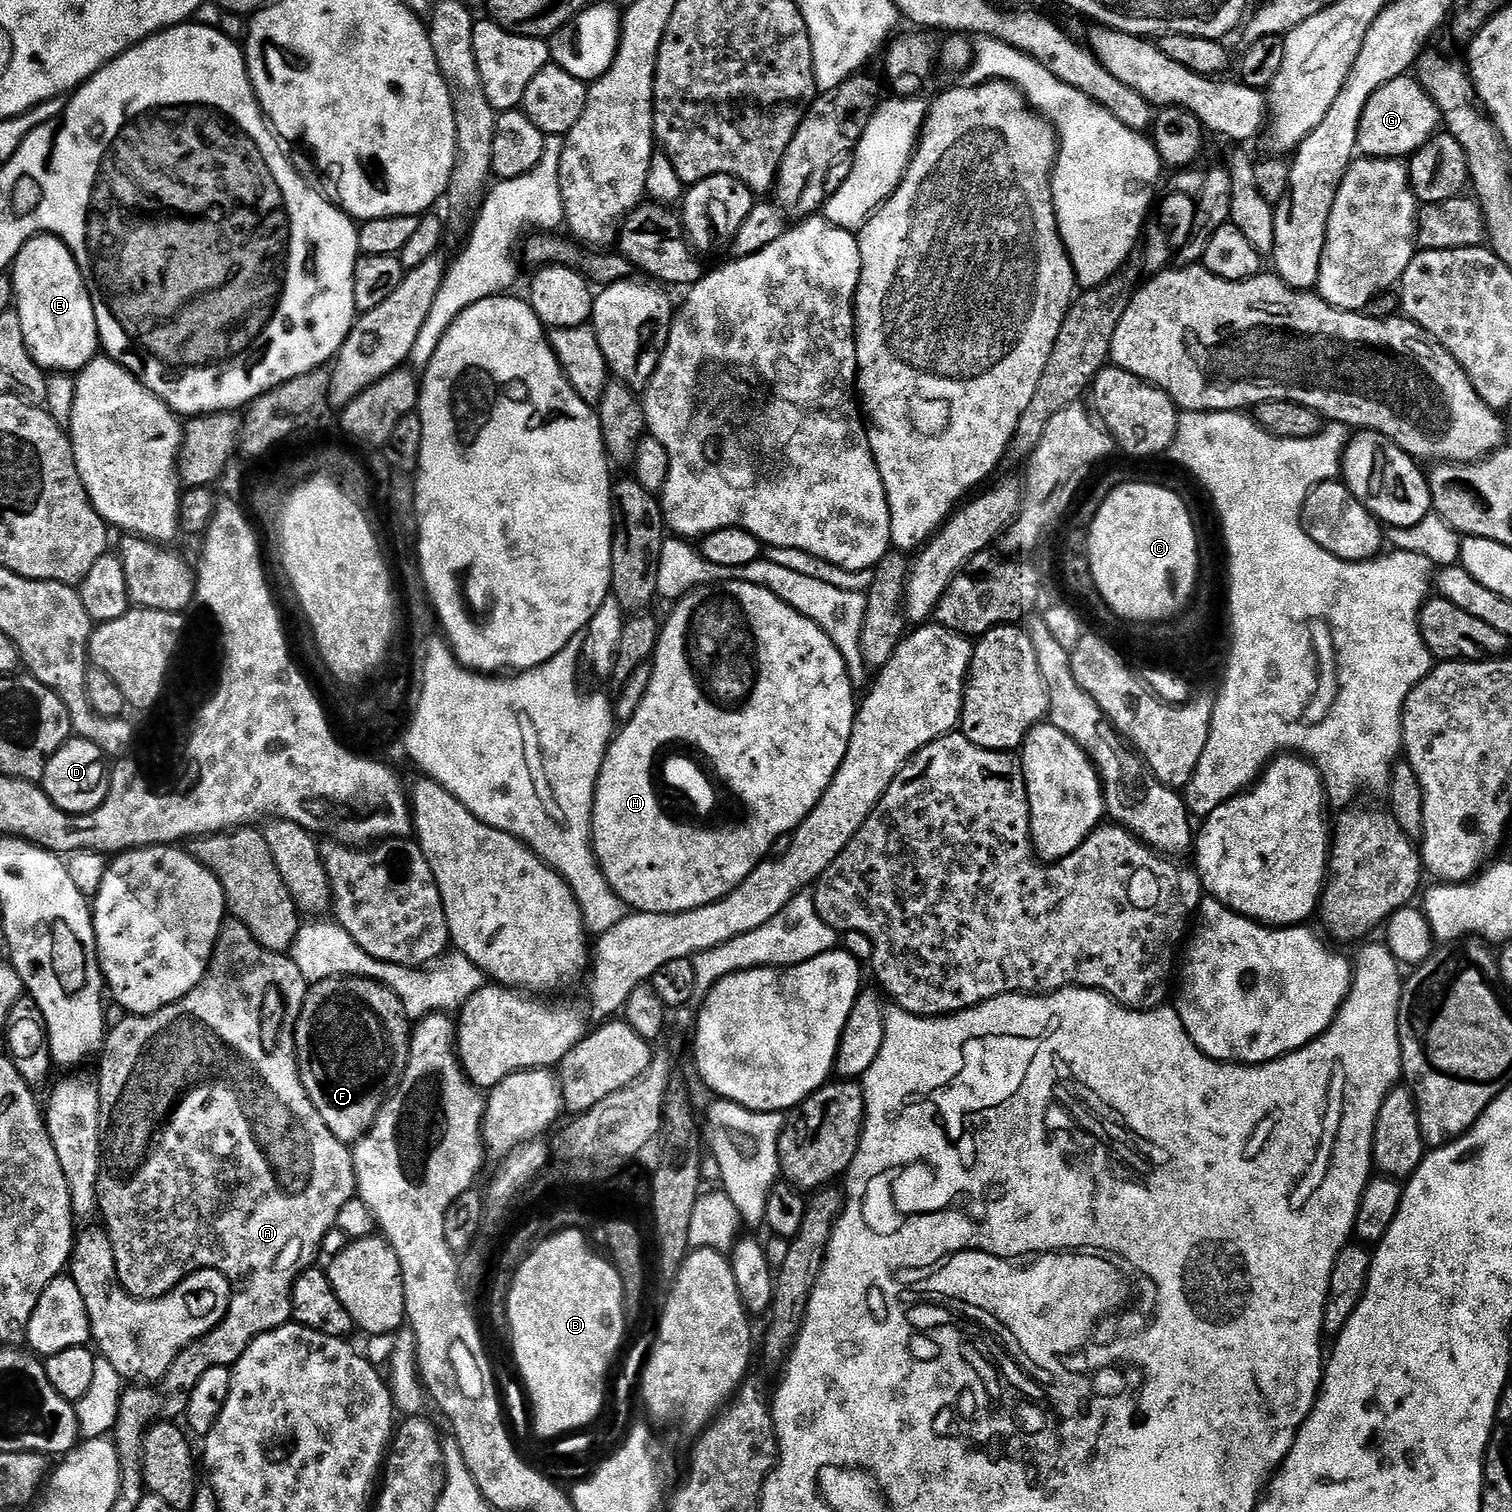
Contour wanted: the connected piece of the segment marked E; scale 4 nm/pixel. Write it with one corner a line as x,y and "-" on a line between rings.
41,234
27,240
20,248
16,259
10,265
14,310
20,319
20,329
24,345
32,355
32,361
40,368
56,372
79,373
101,351
100,338
96,335
96,326
92,318
92,301
88,299
88,290
80,267
74,262
70,250
57,236

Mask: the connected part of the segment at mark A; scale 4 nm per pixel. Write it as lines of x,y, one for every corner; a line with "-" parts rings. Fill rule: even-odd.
232,922
227,925
226,930
221,931
220,939
216,942
216,948
212,951
212,960
208,964
206,974
212,976
204,976
195,986
194,990
190,990
190,994
186,994
181,1000
176,1000
170,1006
166,1006
162,1010
158,1010
153,1016
133,1016
125,1015
124,1021
117,1026
116,1029
107,1033
106,1039
102,1044
100,1056
100,1077
98,1083
100,1086
100,1139
102,1141
102,1151
100,1154
100,1178
98,1181
98,1209
104,1215
102,1221
103,1227
106,1229
110,1242
112,1243
111,1257
116,1262
116,1278
120,1281
120,1285
124,1287
124,1291
136,1297
137,1300
155,1300
157,1296
165,1296
166,1293
173,1288
175,1284
185,1283
188,1275
191,1272
196,1272
200,1268
217,1268
220,1273
226,1278
232,1276
230,1283
240,1280
240,1288
244,1288
244,1292
248,1292
248,1304
244,1308
248,1308
248,1312
254,1310
254,1314
242,1314
240,1304
236,1304
236,1310
232,1312
232,1318
226,1322
222,1322
207,1335
200,1340
191,1344
189,1348
184,1348
183,1351
177,1353
171,1362
171,1366
162,1378
160,1386
162,1386
168,1399
174,1401
174,1406
178,1412
183,1411
188,1402
188,1395
199,1381
199,1378
208,1370
214,1367
231,1367
240,1360
242,1354
248,1349
249,1342
255,1336
260,1336
264,1332
270,1332
282,1325
289,1323
292,1317
292,1286
296,1283
296,1277
307,1268
313,1267
317,1263
316,1255
319,1257
322,1252
322,1245
326,1234
331,1228
336,1227
336,1219
338,1218
338,1210
342,1210
342,1206
346,1206
346,1202
350,1202
357,1195
356,1190
356,1171
354,1170
354,1162
352,1161
352,1148
349,1145
343,1144
333,1132
326,1126
326,1122
322,1122
320,1111
314,1106
314,1102
310,1102
310,1098
306,1094
304,1084
300,1080
300,1066
296,1062
296,1029
294,1024
294,1004
292,1008
292,996
288,992
284,992
284,984
301,984
305,983
302,970
298,970
298,966
292,961
291,955
282,952
271,952
268,948
263,948
258,941
253,940
248,934
247,928
239,923

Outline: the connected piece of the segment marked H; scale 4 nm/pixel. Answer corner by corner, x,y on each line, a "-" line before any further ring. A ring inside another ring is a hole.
738,579
709,584
693,589
688,595
675,601
673,608
676,609
669,614
668,621
663,621
660,641
656,643
656,651
650,661
653,674
649,678
649,688
637,705
636,712
626,720
623,725
625,728
615,733
612,743
608,746
608,753
602,762
602,770
596,783
596,797
592,811
592,850
604,872
606,882
610,882
610,886
629,909
654,914
689,912
713,904
716,900
723,900
771,853
768,851
775,846
779,836
787,837
795,832
800,823
816,809
817,802
826,794
834,774
842,766
858,711
857,689
848,676
846,662
835,648
834,642
819,625
791,608
786,601
780,600
768,588
-
670,760
684,760
692,764
698,770
698,774
704,778
712,798
712,804
708,804
706,812
696,812
694,804
686,800
684,790
676,788
676,786
686,788
686,774
688,776
696,774
692,772
692,766
668,764
-
736,800
746,810
744,816
740,814
740,824
736,816
-
728,820
736,822
736,826
730,830
728,830

